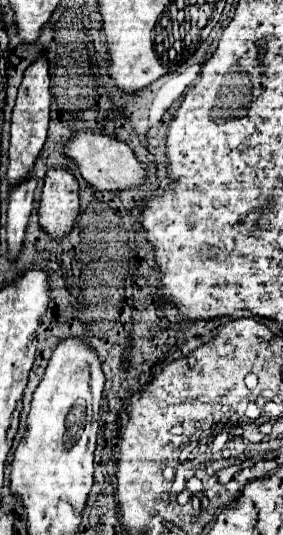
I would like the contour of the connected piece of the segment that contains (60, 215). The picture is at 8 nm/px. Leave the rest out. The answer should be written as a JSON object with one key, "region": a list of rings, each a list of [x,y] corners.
{"region":[[[51,168],[39,202],[39,224],[55,238],[61,238],[75,224],[79,214],[79,184],[71,170]]]}

